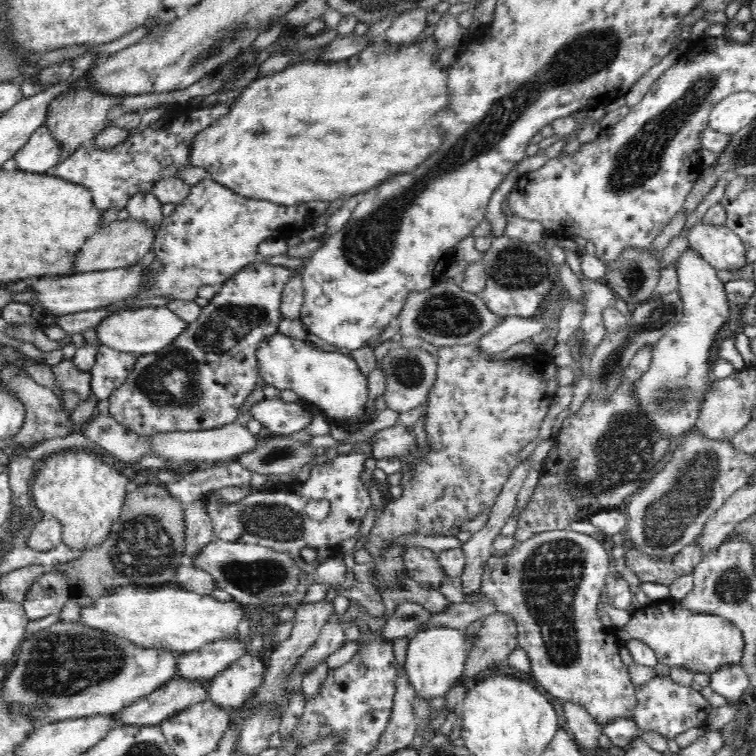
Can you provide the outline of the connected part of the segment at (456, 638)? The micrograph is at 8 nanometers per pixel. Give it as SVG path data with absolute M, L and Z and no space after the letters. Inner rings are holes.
M430 628L410 638L405 660L405 673L411 690L419 700L434 700L446 696L458 683L469 653L465 632L453 628Z

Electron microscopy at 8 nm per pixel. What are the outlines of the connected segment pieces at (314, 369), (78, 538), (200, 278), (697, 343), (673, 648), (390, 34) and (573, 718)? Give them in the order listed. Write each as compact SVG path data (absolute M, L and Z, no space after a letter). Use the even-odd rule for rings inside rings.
M280 332L258 346L258 366L266 385L280 390L292 390L308 407L316 405L324 411L324 418L332 425L343 428L344 419L357 415L368 394L368 378L360 372L352 355L338 351L327 352Z
M66 449L42 460L32 482L32 498L45 516L58 518L62 524L62 541L86 550L100 544L109 535L112 524L119 518L126 496L128 476L98 458L96 453Z
M206 178L190 188L190 196L176 203L174 214L164 218L162 226L155 232L153 251L156 259L152 268L157 286L154 290L148 287L136 299L114 307L57 316L54 323L71 335L82 334L98 326L115 311L131 306L136 301L153 297L195 300L200 287L222 286L242 268L258 260L258 244L262 240L286 238L291 232L301 229L309 211L306 203L286 206L268 199L238 196L225 186Z
M687 250L676 262L679 277L679 292L683 301L683 316L670 330L666 331L656 342L650 366L632 386L631 398L640 404L640 407L648 415L648 422L652 424L659 433L666 438L678 438L695 428L700 410L702 410L703 399L706 392L713 386L713 367L710 364L712 348L716 344L718 332L724 328L724 324L730 318L730 302L725 290L725 284L720 281L716 270L708 265L700 257L698 252Z
M656 601L635 609L628 623L619 628L616 637L623 645L639 640L652 648L658 662L666 666L684 666L692 674L714 674L722 666L741 664L744 657L743 632L730 619L713 614L695 613L680 605L680 601Z
M424 8L412 12L407 11L395 17L383 38L392 44L411 45L426 26L428 26L428 21Z
M563 701L564 715L576 743L589 753L599 749L600 726L588 713L588 710L574 701Z

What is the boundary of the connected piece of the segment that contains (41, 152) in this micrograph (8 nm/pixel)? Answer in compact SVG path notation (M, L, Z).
M44 124L30 135L26 144L14 154L13 158L20 170L30 173L46 173L64 153L66 152L59 152L57 142L51 138L50 130Z

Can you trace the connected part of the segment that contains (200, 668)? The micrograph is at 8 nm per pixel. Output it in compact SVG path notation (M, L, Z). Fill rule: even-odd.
M246 638L218 640L190 653L179 654L175 662L174 677L192 683L210 683L216 674L226 670L235 660L246 654Z

